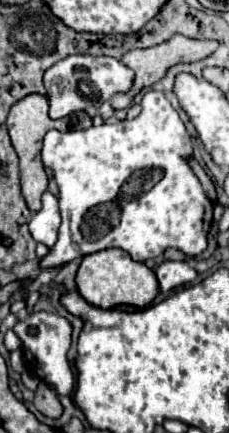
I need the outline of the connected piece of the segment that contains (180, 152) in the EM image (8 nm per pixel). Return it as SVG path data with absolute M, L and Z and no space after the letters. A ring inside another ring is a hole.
M147 92L143 96L141 108L143 110L135 120L91 126L89 130L79 132L47 132L43 142L43 164L53 170L55 182L59 186L59 208L63 222L59 226L57 242L39 262L41 270L65 266L75 258L83 258L105 248L121 248L137 262L155 258L171 246L187 256L199 256L207 248L213 204L205 196L201 182L187 164L187 156L193 154L191 136L163 92Z

